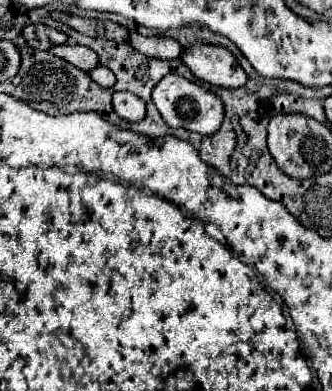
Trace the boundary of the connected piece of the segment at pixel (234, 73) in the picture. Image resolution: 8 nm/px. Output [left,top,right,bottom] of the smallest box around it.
[182,43,248,89]

